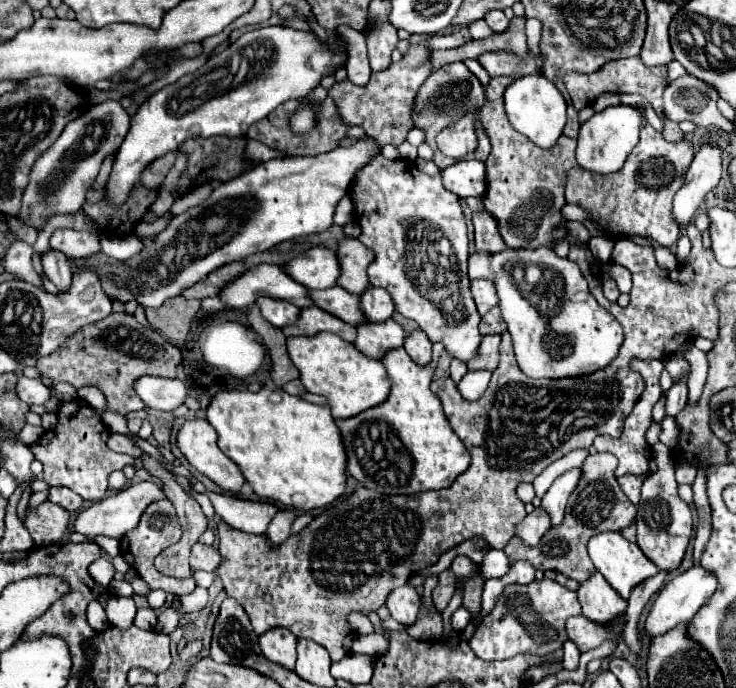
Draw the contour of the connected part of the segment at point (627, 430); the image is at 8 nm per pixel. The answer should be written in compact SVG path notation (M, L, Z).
M633 359L631 361L631 369L637 369L637 371L641 371L643 373L643 369L647 371L651 371L651 373L655 373L655 367L657 367L657 393L643 393L641 395L641 399L637 401L637 405L633 407L633 411L627 415L627 419L625 419L625 427L623 427L623 433L621 433L621 437L619 439L613 439L613 437L609 437L609 435L599 435L597 439L595 439L595 443L593 443L593 447L597 449L597 451L607 451L607 453L613 453L617 459L619 459L619 465L617 465L617 469L615 469L615 475L617 477L621 477L621 475L627 475L627 473L647 473L649 471L649 461L651 461L651 457L653 457L653 453L651 453L651 447L649 447L649 443L647 443L647 439L645 439L645 433L647 433L647 429L649 429L649 425L651 425L651 409L653 409L653 405L659 401L659 397L661 397L661 387L659 387L659 361L639 361L639 359Z

